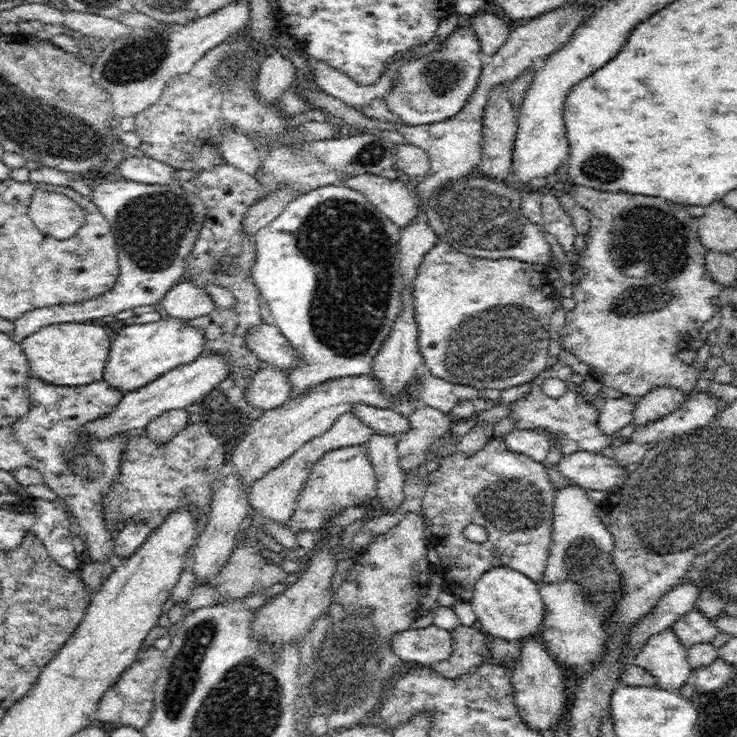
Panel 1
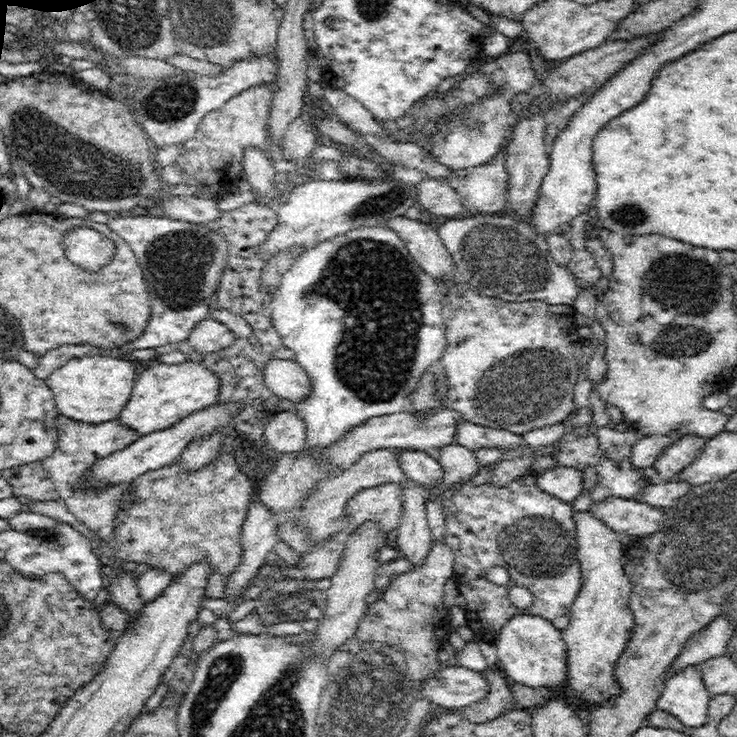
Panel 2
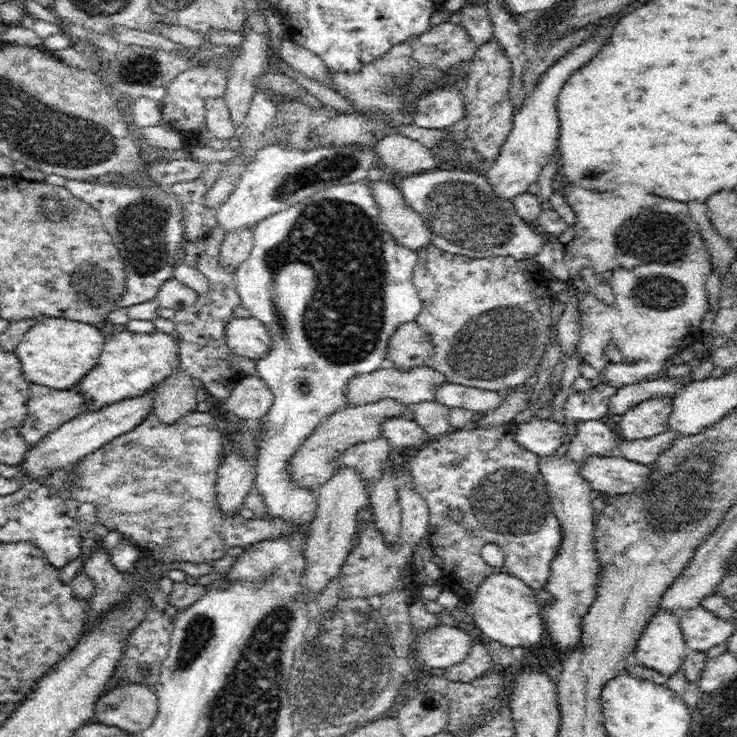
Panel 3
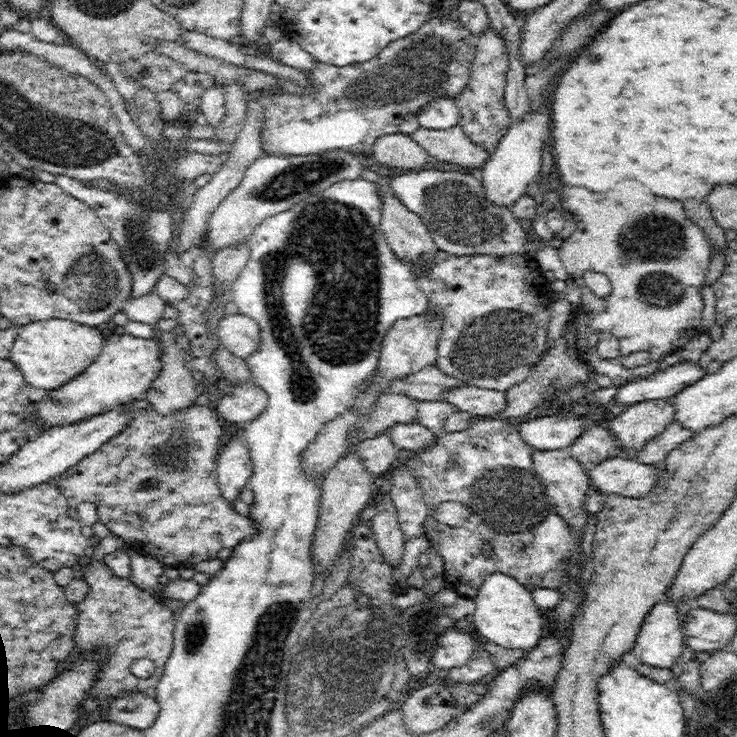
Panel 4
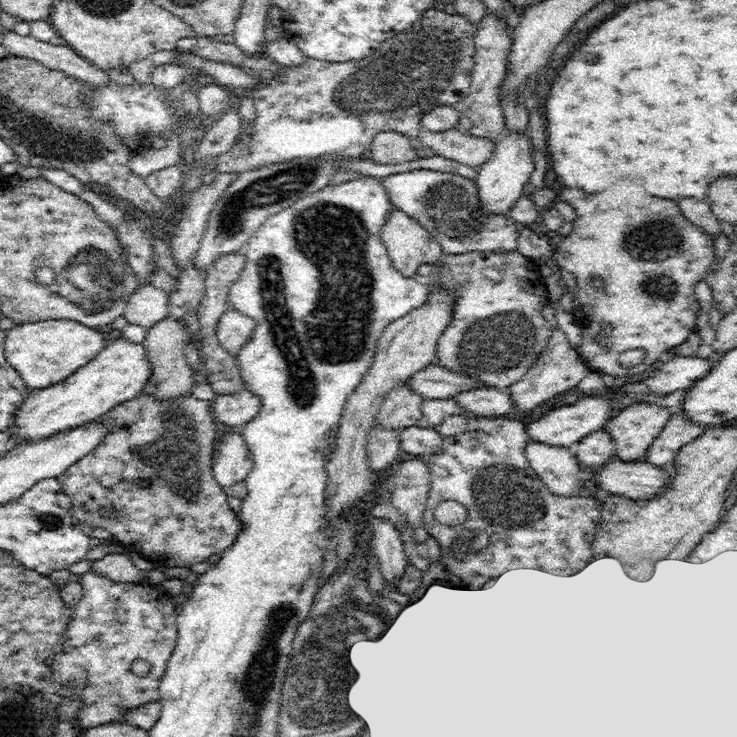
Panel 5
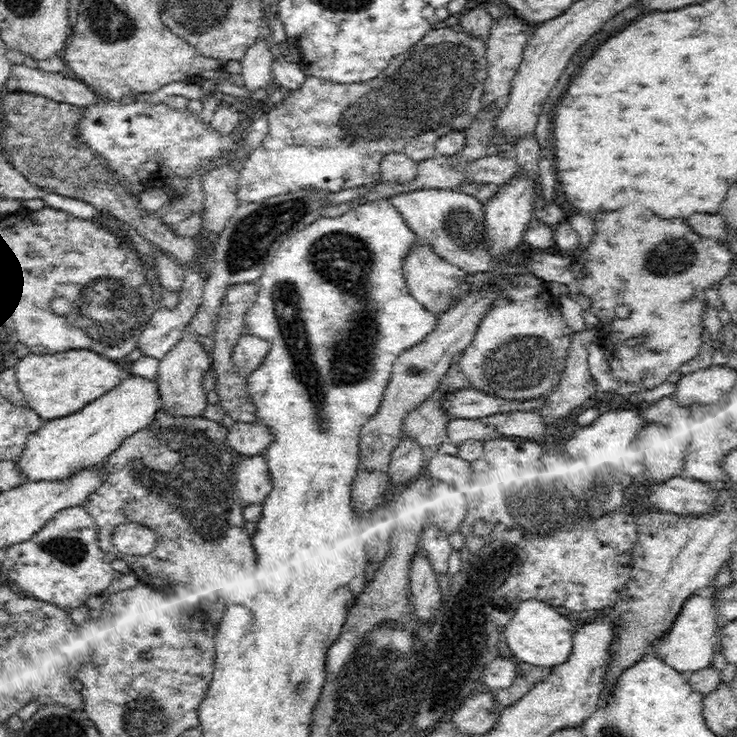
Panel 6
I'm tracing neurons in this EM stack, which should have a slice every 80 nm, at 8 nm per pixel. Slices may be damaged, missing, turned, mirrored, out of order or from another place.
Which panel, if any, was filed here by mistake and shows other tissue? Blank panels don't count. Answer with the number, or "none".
none

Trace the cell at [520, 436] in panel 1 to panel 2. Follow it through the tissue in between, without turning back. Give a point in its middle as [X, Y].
[564, 483]

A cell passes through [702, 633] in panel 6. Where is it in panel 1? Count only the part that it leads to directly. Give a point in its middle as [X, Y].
[665, 656]

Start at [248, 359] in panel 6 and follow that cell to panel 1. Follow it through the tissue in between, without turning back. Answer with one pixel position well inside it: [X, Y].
[266, 342]

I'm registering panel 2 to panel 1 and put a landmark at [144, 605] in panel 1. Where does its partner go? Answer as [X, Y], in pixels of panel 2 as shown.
[168, 642]

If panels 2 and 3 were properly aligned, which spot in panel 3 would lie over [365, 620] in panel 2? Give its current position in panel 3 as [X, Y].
[340, 580]

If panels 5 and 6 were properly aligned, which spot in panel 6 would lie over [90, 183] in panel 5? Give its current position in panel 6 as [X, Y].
[105, 213]

